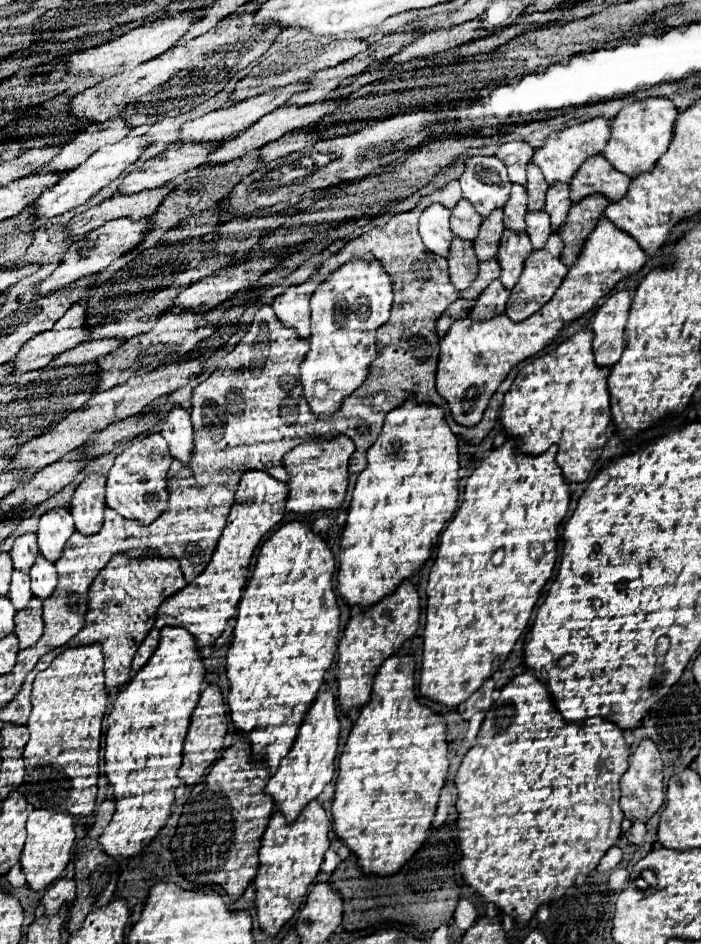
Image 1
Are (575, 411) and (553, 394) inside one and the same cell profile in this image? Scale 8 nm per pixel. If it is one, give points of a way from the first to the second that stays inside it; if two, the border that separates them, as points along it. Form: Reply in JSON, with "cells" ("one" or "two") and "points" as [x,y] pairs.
{"cells":"one","points":[[562,408]]}

